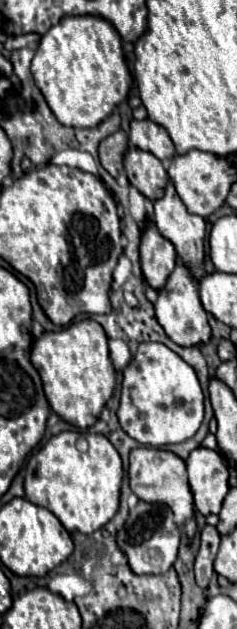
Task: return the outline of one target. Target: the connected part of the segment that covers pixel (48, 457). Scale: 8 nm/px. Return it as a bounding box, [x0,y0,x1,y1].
[24,432,122,534]

